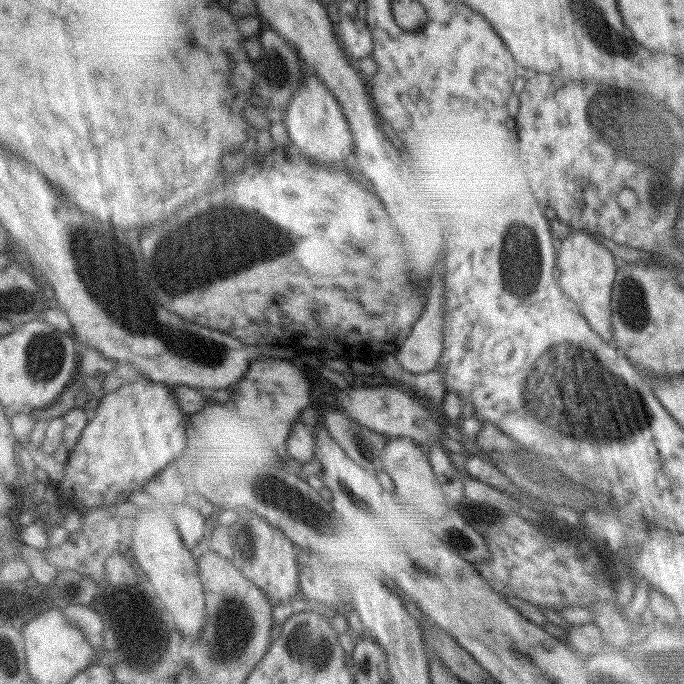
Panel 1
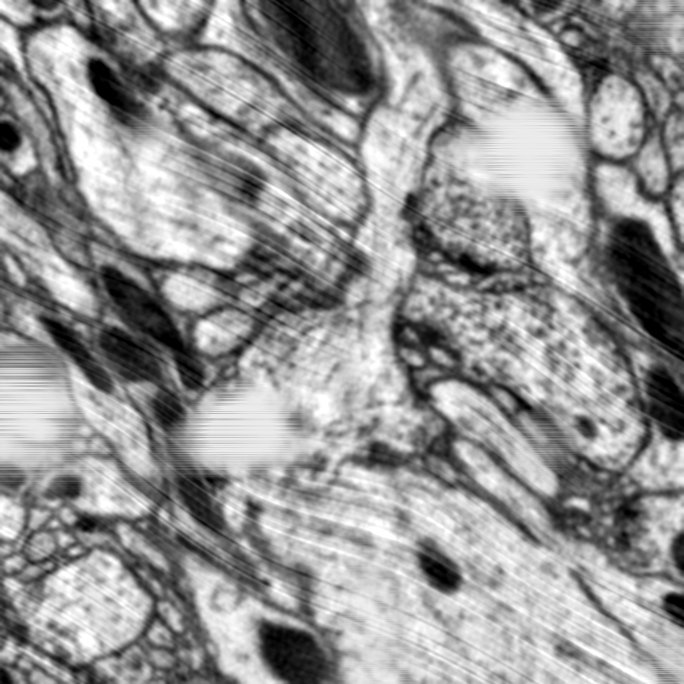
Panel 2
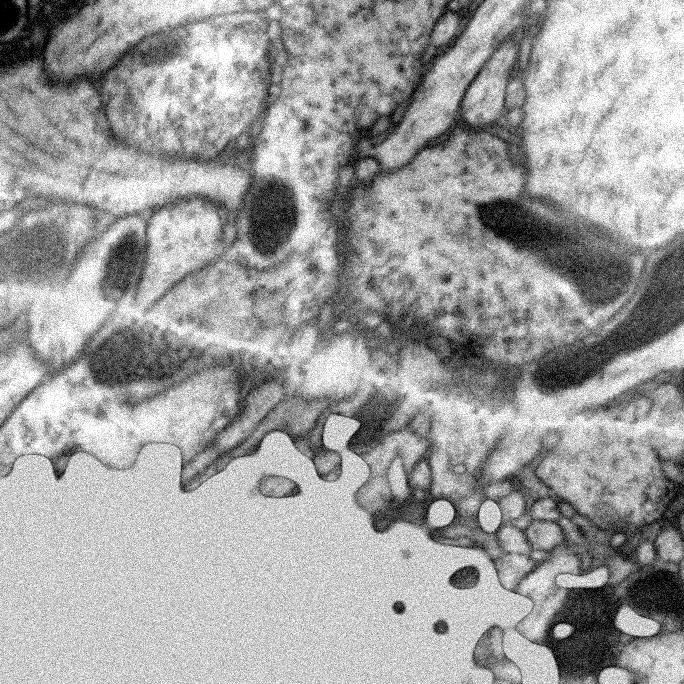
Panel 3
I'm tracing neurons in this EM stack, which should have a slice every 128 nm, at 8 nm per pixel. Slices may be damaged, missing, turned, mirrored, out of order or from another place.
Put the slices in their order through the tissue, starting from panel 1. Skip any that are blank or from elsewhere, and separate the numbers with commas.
1, 3, 2

